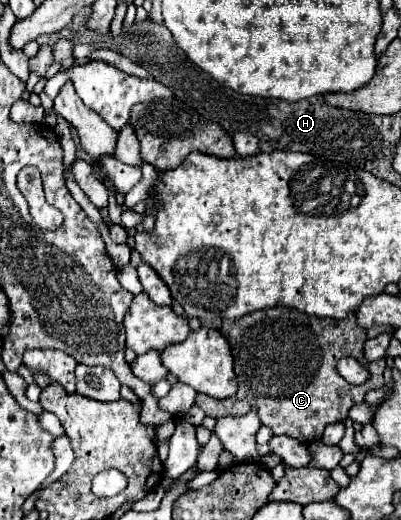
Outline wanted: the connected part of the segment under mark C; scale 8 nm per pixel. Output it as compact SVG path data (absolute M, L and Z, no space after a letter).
M274 307L248 313L238 321L224 319L220 333L230 343L240 387L234 397L224 401L196 395L196 405L216 419L246 415L256 407L262 425L270 427L274 435L288 435L300 443L312 443L322 437L326 425L344 421L350 407L364 401L366 391L384 387L384 359L368 363L372 377L364 385L350 385L336 371L336 363L342 357L354 357L366 365L362 353L366 331L358 329L354 313L342 321L330 321L290 307Z

